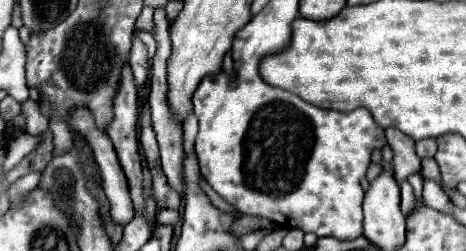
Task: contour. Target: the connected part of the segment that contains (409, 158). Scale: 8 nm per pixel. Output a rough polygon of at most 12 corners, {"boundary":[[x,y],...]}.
{"boundary":[[396,128],[386,140],[394,150],[392,164],[398,182],[420,172],[416,142]]}

